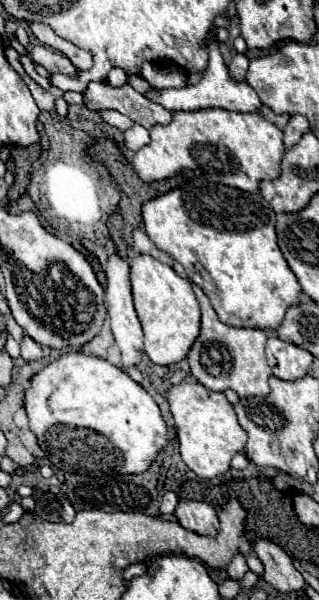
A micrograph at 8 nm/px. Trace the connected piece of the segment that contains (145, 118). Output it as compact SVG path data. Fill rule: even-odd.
M89 83L83 97L85 105L91 109L115 109L147 129L165 125L173 119L173 111L165 111L159 103L145 99L145 95L137 93L131 85L111 87L109 83Z

